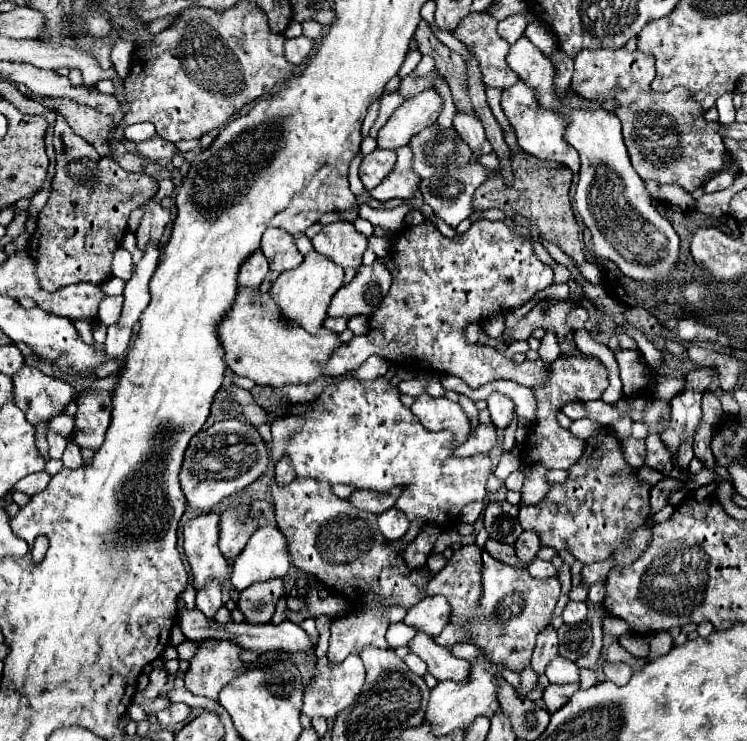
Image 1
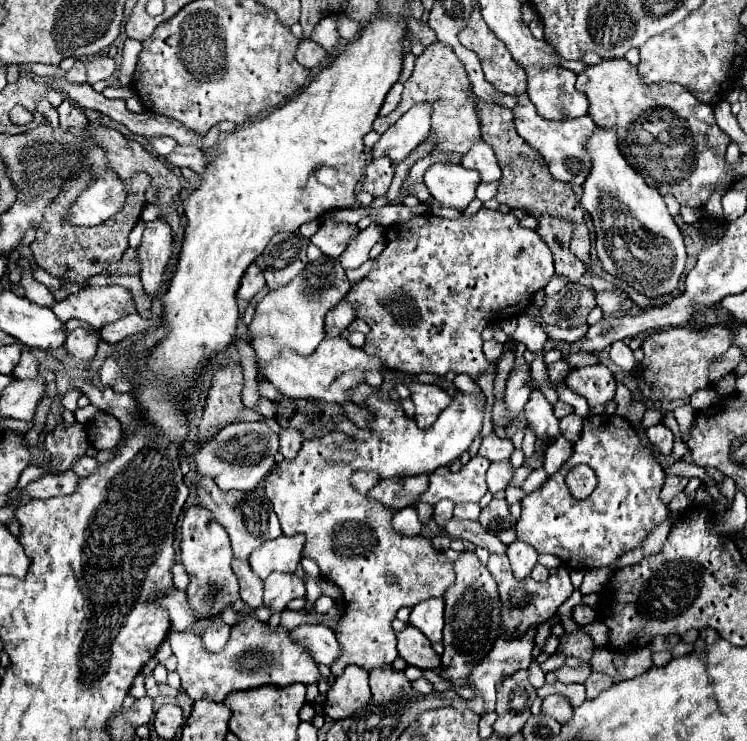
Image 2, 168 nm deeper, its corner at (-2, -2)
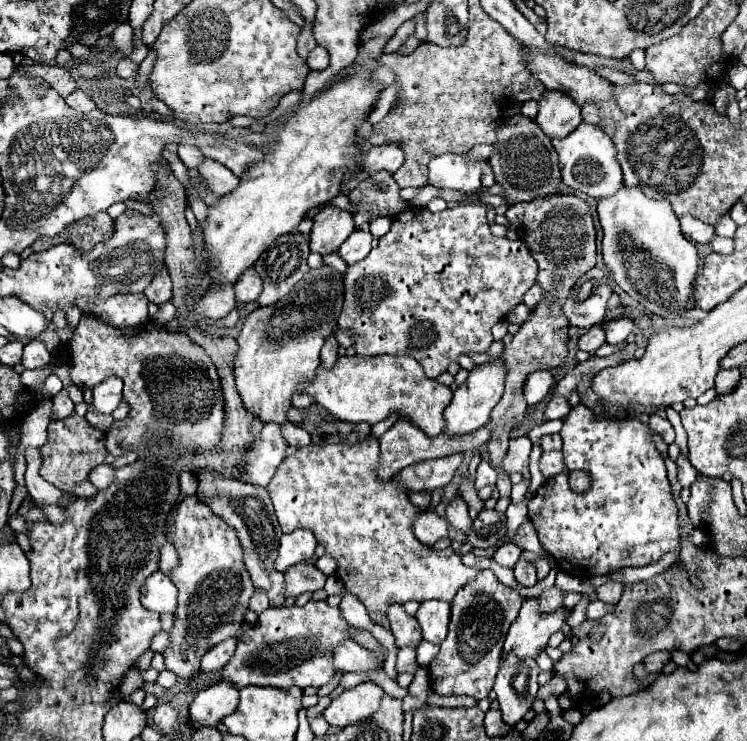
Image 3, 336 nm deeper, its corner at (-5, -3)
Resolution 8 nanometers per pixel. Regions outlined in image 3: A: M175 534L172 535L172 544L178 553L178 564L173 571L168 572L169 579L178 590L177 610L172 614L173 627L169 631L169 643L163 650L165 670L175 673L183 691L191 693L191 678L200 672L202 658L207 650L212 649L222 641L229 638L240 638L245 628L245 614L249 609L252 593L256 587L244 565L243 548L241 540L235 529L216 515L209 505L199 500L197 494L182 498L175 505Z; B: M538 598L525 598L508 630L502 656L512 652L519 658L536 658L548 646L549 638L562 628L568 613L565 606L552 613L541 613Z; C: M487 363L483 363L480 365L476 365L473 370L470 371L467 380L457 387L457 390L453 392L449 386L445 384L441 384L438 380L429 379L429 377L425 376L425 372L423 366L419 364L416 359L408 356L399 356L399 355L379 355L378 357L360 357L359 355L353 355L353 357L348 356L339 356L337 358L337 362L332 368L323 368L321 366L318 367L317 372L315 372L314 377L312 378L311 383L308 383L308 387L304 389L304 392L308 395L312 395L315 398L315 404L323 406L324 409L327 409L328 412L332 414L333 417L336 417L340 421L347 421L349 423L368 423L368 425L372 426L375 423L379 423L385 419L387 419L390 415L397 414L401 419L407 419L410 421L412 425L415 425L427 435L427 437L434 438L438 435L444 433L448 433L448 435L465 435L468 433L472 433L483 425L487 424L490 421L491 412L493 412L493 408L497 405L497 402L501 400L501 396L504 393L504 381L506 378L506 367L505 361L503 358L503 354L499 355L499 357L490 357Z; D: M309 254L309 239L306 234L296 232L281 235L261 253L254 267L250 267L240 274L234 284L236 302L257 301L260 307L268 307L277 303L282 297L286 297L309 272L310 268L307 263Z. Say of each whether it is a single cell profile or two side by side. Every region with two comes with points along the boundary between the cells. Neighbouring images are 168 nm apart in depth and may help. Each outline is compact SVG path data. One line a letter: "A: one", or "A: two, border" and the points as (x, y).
A: one
B: one
C: two, border (454, 392), (443, 412), (444, 431)
D: two, border (254, 267), (262, 286), (256, 298), (257, 300)

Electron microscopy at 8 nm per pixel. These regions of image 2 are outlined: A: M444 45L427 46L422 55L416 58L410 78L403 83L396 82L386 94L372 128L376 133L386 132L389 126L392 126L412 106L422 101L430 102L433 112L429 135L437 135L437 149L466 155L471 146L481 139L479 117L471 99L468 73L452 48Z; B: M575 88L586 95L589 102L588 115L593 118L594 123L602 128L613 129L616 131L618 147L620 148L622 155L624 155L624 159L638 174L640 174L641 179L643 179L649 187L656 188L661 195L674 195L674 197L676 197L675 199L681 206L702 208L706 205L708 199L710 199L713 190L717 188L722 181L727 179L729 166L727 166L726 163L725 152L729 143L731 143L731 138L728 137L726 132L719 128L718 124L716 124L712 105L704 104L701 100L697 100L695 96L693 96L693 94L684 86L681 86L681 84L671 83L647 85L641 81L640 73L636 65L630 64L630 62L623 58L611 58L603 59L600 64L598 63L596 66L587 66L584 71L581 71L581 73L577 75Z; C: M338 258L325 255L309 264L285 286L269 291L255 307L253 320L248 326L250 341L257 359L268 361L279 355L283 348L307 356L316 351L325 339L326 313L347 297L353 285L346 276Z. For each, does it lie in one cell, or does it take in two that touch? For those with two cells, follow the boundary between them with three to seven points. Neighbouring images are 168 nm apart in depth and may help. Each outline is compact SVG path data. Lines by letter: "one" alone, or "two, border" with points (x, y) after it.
A: two, border (403, 83), (400, 99), (396, 107), (387, 114), (379, 116)
B: one
C: one

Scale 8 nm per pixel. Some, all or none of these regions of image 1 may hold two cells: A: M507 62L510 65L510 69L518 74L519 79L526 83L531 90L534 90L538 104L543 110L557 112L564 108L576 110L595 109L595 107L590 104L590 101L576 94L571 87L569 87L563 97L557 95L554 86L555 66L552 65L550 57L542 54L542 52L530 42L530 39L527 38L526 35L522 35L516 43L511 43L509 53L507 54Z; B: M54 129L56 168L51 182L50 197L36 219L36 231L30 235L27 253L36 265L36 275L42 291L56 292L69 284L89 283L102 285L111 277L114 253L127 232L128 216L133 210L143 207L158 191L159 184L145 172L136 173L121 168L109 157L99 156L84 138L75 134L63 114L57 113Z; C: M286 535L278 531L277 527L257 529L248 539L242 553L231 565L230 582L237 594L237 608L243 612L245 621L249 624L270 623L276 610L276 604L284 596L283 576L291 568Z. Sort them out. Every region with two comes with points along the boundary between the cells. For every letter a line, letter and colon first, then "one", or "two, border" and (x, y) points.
A: one
B: one
C: two, border (281, 577), (270, 577), (255, 581), (237, 594)

